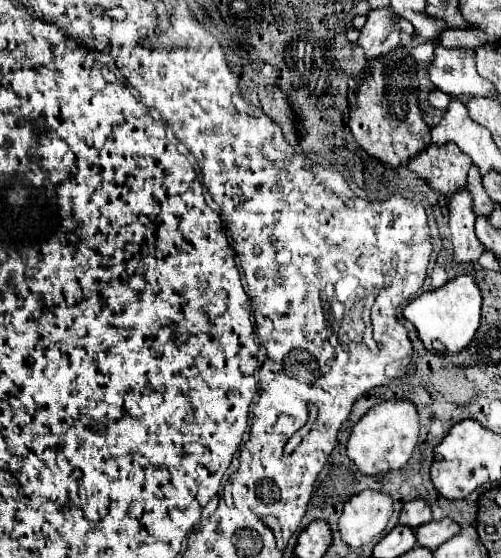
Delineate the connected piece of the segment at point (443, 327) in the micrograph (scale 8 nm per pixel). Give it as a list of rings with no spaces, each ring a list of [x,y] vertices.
[[[462,274],[446,282],[438,290],[422,292],[420,296],[416,296],[404,308],[404,318],[416,326],[418,336],[428,350],[432,350],[434,340],[440,340],[446,352],[458,354],[472,342],[480,326],[480,308],[482,308],[482,290],[478,288],[472,274]]]

